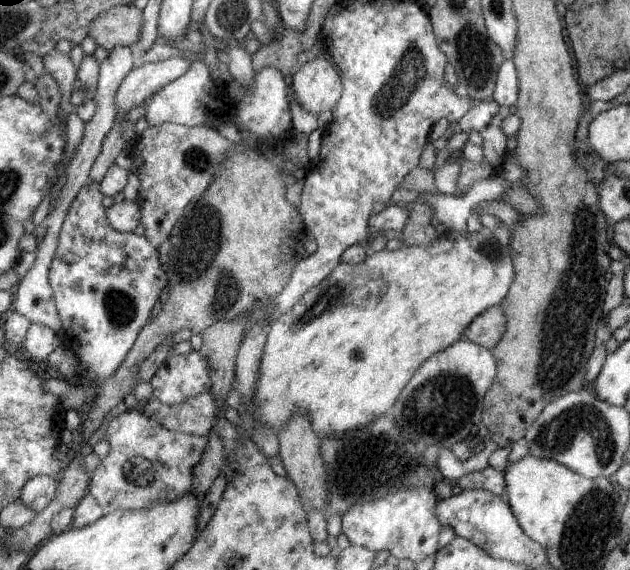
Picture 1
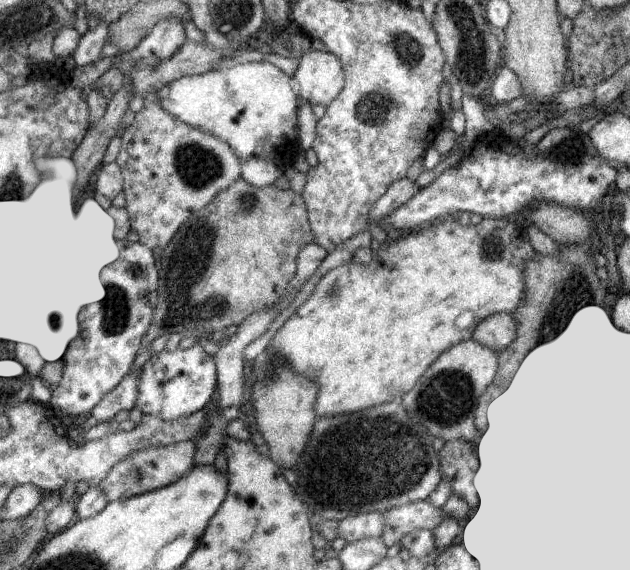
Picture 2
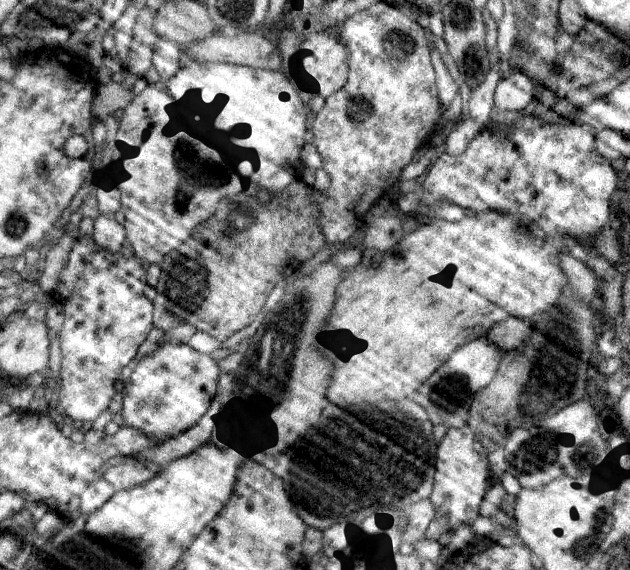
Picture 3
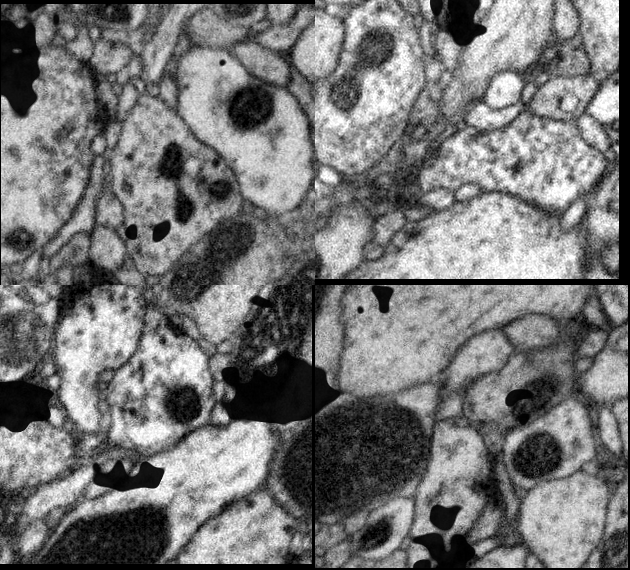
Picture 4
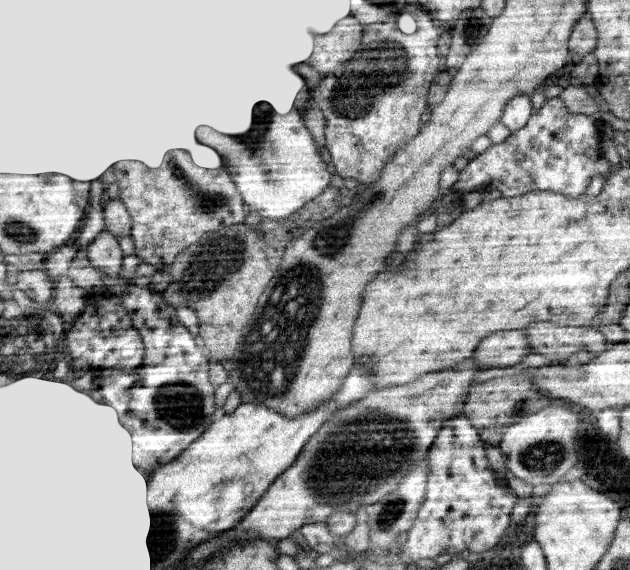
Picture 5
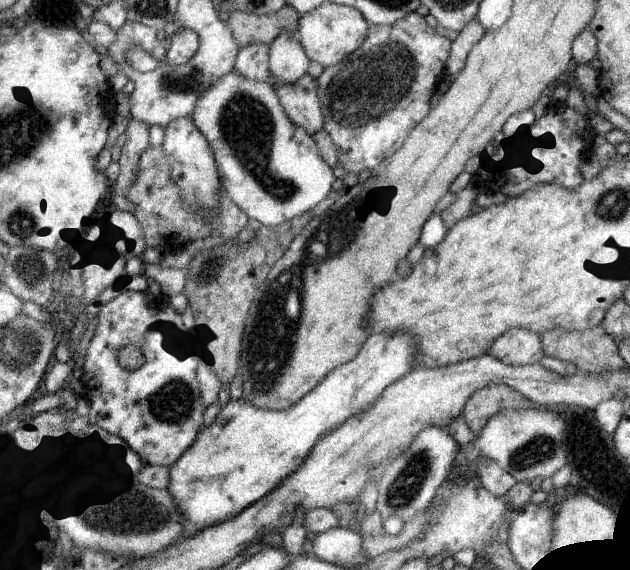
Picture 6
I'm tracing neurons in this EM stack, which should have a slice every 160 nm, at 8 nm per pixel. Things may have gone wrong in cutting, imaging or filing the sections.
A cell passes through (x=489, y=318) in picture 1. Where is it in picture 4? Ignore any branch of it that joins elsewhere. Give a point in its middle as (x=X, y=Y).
(x=530, y=331)

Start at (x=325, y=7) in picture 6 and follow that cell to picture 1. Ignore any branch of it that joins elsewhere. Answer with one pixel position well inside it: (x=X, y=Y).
(x=317, y=86)

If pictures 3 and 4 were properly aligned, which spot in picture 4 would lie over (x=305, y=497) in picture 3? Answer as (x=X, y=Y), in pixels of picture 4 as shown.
(x=301, y=491)

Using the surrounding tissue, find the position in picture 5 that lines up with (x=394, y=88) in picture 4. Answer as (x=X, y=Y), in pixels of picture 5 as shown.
(x=405, y=95)

